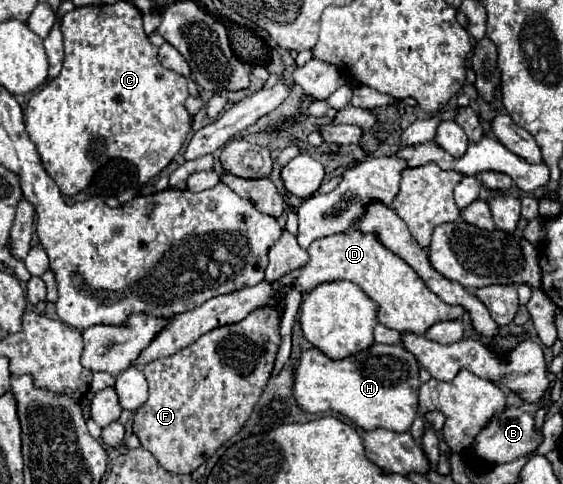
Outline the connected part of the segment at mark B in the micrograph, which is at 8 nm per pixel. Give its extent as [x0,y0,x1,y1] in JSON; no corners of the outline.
[476,408,542,464]

